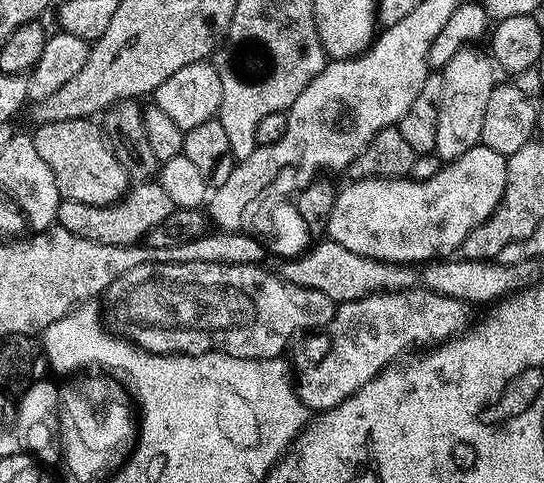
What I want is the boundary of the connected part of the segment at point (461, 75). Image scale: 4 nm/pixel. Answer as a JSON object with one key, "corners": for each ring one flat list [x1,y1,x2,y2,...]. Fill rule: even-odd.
{"corners":[[469,45,458,49,458,53,454,53,454,57,450,57,450,61,439,72,442,77,442,101,438,109,435,154,444,161,462,157,466,149,480,143,482,121,486,121,486,104,490,102,490,93,494,93,498,85,498,68,492,62,491,54,478,48]]}

